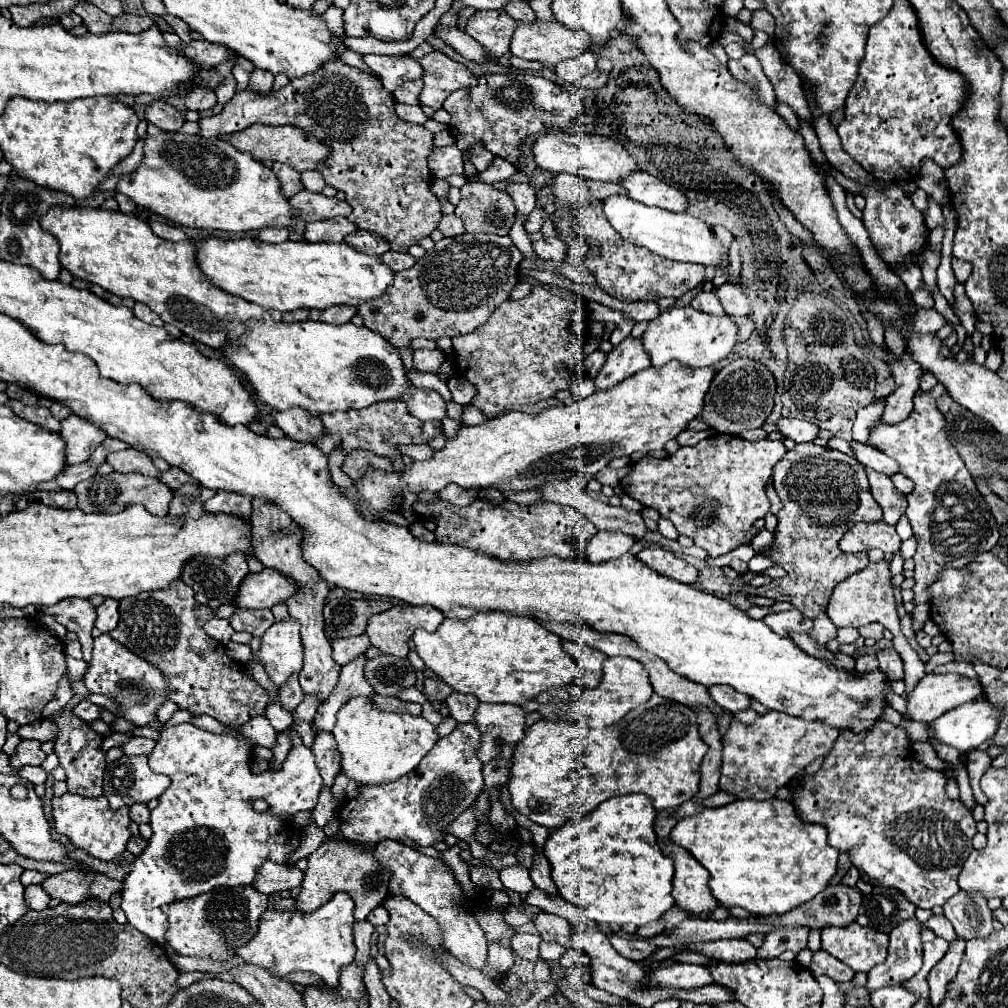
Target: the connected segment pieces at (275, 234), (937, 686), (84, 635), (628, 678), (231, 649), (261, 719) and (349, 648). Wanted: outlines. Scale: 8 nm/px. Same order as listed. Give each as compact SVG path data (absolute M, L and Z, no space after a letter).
M263 228L257 234L257 240L267 242L267 244L279 244L289 240L289 232L285 228Z
M925 674L917 688L907 694L907 712L913 720L929 722L945 712L977 700L983 694L981 680L961 674Z
M71 598L71 600L61 600L59 604L53 604L53 606L45 606L45 608L41 608L41 612L55 616L55 620L59 624L63 624L69 632L75 632L79 636L79 642L83 646L83 660L89 664L91 650L93 650L91 630L93 630L95 618L97 618L91 602Z
M613 656L607 658L603 664L603 678L601 684L593 690L583 690L581 698L575 702L575 706L557 706L557 704L543 704L539 708L541 716L545 720L551 720L551 714L571 714L571 718L575 722L585 722L589 728L605 728L611 726L615 722L619 722L627 712L631 712L633 708L645 704L653 694L649 676L645 672L645 668L631 658L623 658L623 656Z
M229 642L227 644L227 656L233 658L235 662L239 662L239 664L247 664L251 660L251 648L245 646L245 644Z
M253 716L247 724L243 724L239 728L239 734L253 740L255 744L261 744L265 748L273 748L277 732L271 728L271 724L269 724L269 720L265 716Z
M361 634L361 636L355 636L355 638L335 640L335 642L331 642L331 646L333 646L333 660L337 664L345 666L351 660L355 660L357 656L361 656L371 646L371 642L365 634Z

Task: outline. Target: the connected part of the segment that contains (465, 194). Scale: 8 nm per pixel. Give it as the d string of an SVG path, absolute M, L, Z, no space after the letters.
M467 182L461 188L461 202L455 208L467 232L499 236L509 234L515 212L515 204L507 192L499 192L483 182Z

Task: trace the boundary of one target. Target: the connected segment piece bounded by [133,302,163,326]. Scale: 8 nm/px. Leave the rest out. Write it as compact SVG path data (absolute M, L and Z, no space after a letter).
M135 304L135 308L133 308L133 312L135 312L135 316L139 318L139 320L143 320L143 322L147 322L147 324L153 324L153 326L163 326L163 320L149 308L149 306L145 306L145 304Z

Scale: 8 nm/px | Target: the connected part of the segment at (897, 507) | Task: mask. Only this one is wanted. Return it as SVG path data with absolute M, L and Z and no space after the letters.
M867 468L867 478L869 478L871 494L883 510L883 520L887 524L897 524L901 514L905 514L907 498L893 486L891 478L887 478L875 470L869 470L869 468Z

